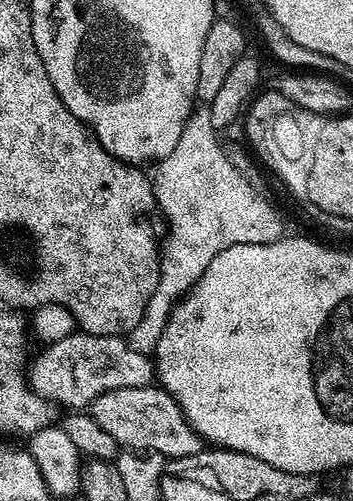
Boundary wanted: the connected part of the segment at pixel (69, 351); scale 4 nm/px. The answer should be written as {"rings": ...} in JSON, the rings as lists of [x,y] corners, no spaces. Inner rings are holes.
{"rings":[[[74,333],[63,337],[63,341],[55,341],[44,348],[45,352],[34,358],[27,367],[27,382],[36,395],[42,395],[50,403],[62,403],[65,409],[85,409],[95,402],[103,393],[111,389],[124,387],[148,387],[155,379],[155,363],[144,351],[130,347],[120,335],[86,335]]]}

